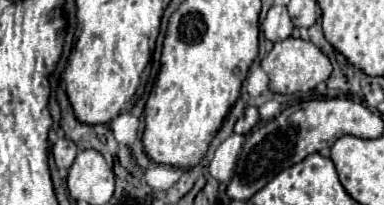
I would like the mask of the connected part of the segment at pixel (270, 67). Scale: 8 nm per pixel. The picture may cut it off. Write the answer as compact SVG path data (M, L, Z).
M288 37L284 41L274 43L274 49L262 59L262 69L270 77L270 91L274 93L298 93L298 91L312 91L318 83L328 81L332 73L330 59L312 43Z

